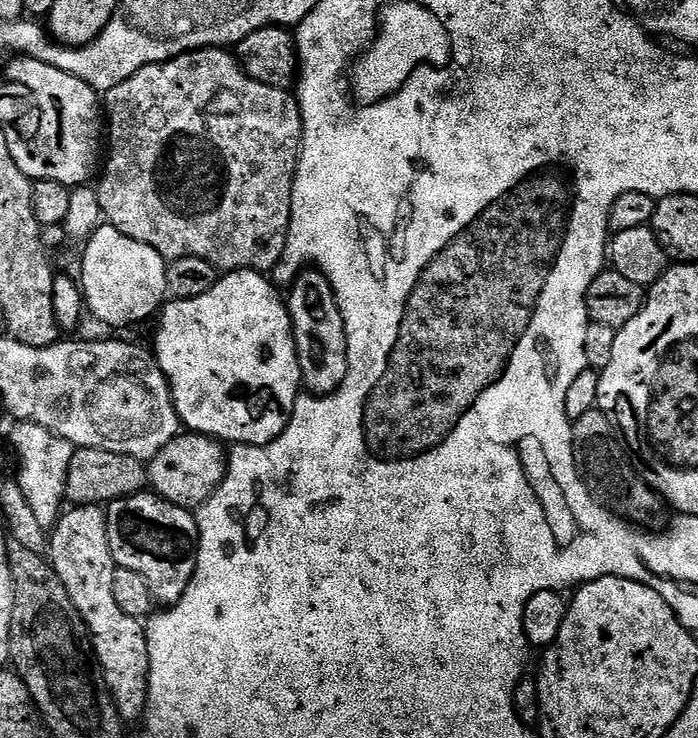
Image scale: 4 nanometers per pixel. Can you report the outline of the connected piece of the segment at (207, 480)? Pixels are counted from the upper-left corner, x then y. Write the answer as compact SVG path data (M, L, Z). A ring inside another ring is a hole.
M185 431L175 436L157 456L147 461L146 467L151 491L161 496L163 500L169 500L171 504L196 510L211 498L214 490L218 490L218 486L228 473L228 452L221 441L214 440L211 436L200 436L197 432Z

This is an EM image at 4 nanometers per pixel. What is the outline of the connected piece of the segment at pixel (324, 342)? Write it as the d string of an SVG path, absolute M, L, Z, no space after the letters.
M304 270L292 284L292 293L287 293L286 303L292 323L292 333L296 343L296 353L300 363L300 378L303 387L313 396L329 396L337 392L348 373L348 343L346 342L346 326L342 318L342 310L336 301L336 295L327 275L320 270Z

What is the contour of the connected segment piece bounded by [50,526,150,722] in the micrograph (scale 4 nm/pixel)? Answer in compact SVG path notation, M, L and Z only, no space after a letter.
M53 527L50 532L51 566L58 574L62 586L66 586L66 594L70 594L70 602L74 602L78 614L86 622L88 637L92 639L92 649L96 652L100 669L104 671L104 681L108 687L108 693L112 696L114 706L120 712L120 719L125 722L139 721L148 706L148 675L150 674L148 634L145 625L137 617L126 614L114 598L114 574L118 565L110 550L107 527L60 527Z

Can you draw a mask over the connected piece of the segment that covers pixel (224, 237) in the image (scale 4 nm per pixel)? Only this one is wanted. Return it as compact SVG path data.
M199 48L196 52L184 52L164 64L151 64L138 70L138 74L126 78L126 82L111 88L103 97L102 104L106 109L106 159L99 173L100 184L97 183L95 189L103 219L107 223L126 234L126 238L134 238L134 242L146 242L146 246L154 246L154 250L158 250L158 254L162 254L168 262L178 258L202 258L224 274L239 272L241 268L267 273L268 268L281 263L292 213L296 164L300 160L300 143L304 137L300 101L291 91L266 86L250 78L231 51Z

